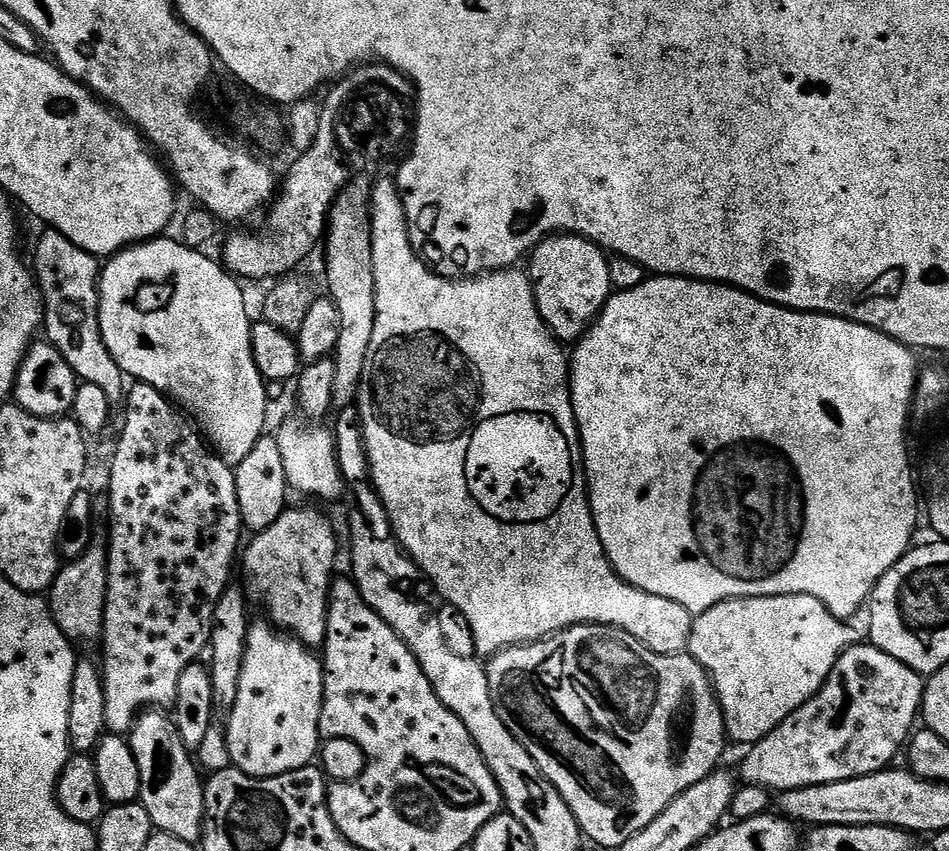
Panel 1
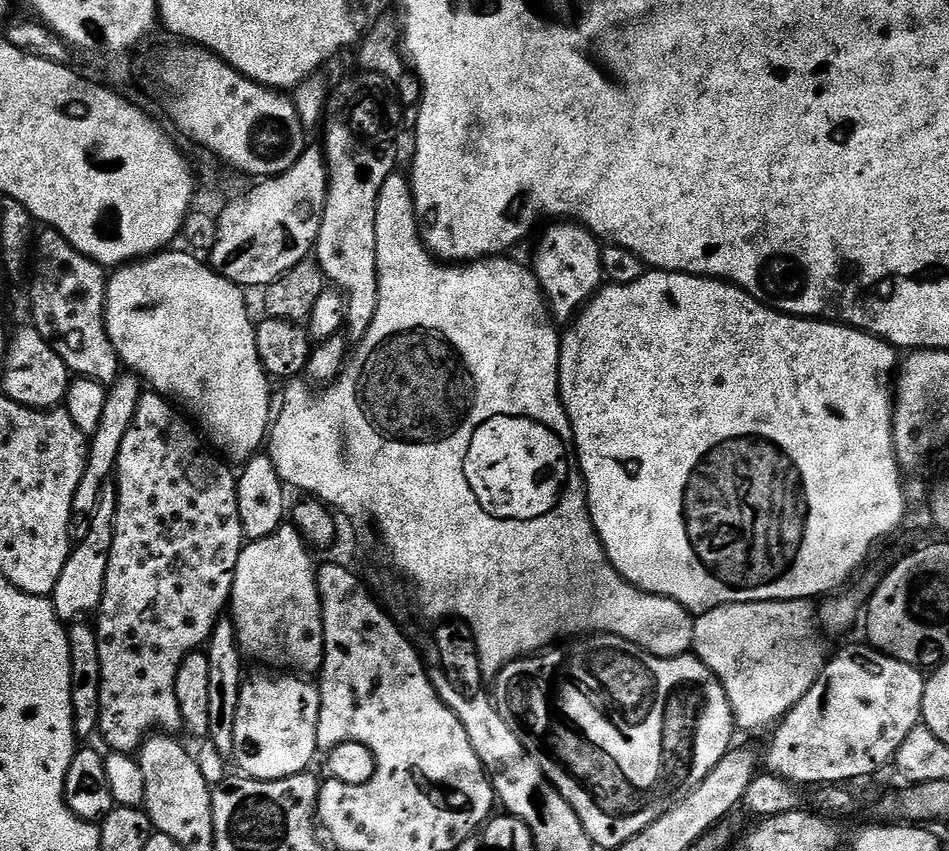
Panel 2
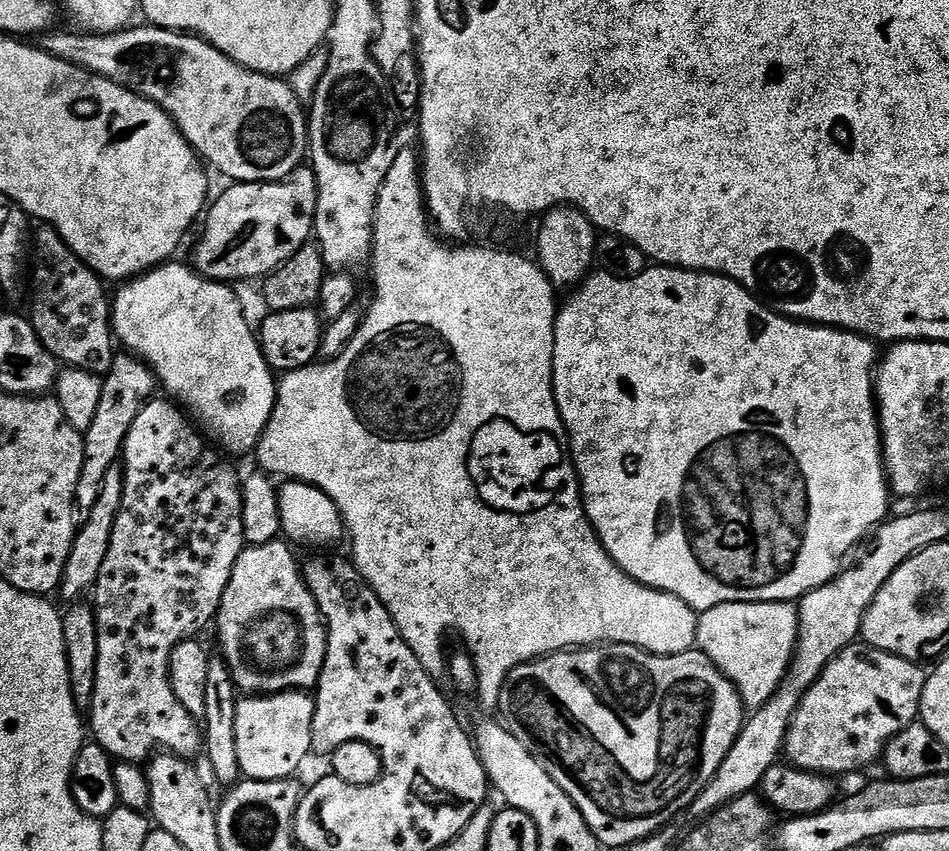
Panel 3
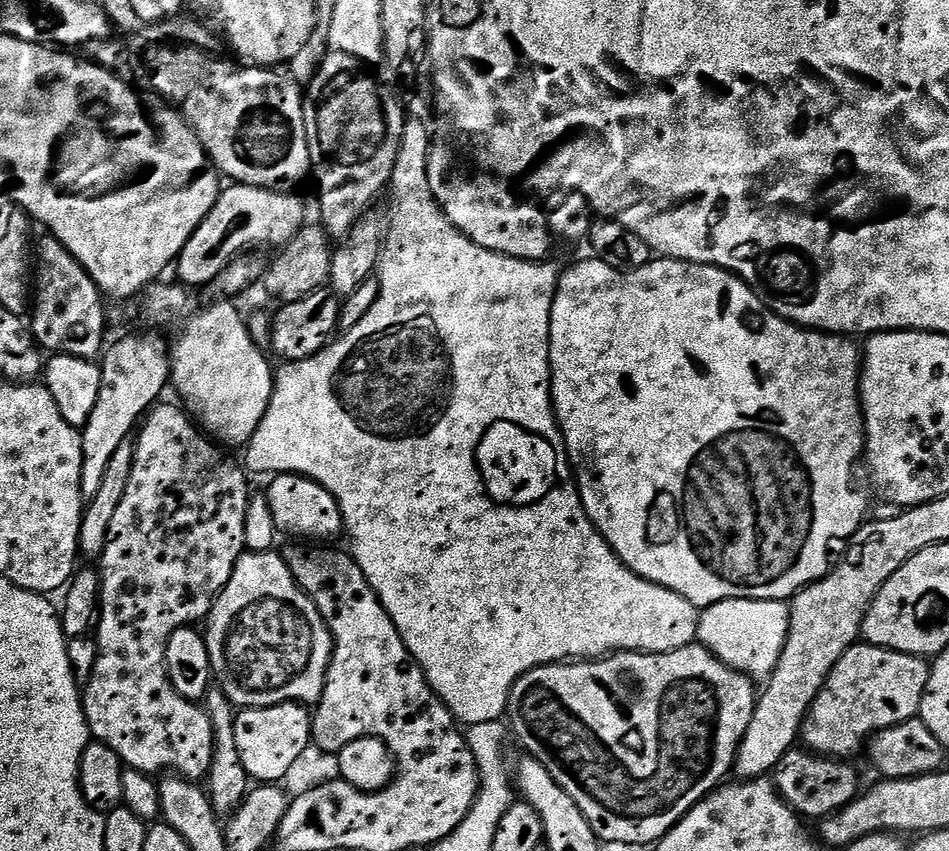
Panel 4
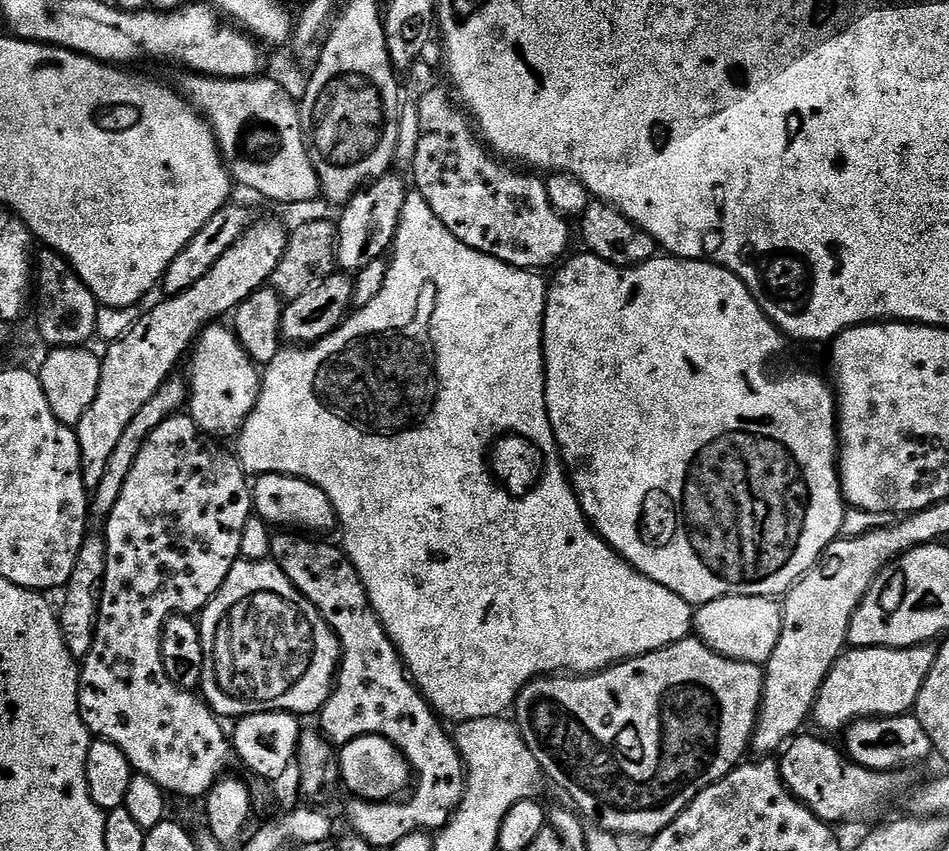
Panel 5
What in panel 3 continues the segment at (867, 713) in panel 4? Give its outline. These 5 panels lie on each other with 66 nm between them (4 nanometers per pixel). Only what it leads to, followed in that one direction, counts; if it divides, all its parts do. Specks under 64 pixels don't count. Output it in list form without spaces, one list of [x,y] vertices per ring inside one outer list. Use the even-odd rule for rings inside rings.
[[[857,642],[844,648],[834,659],[829,662],[824,672],[818,679],[810,685],[808,691],[800,697],[800,705],[798,710],[792,716],[792,721],[788,727],[788,733],[784,739],[783,755],[786,757],[787,763],[791,764],[793,768],[801,768],[803,772],[823,772],[825,776],[839,778],[843,772],[856,772],[859,768],[864,768],[867,764],[872,764],[881,759],[884,754],[884,747],[897,736],[902,730],[906,730],[911,724],[917,723],[920,714],[920,699],[922,698],[922,690],[924,689],[924,682],[926,679],[926,672],[919,663],[907,660],[906,658],[898,658],[889,652],[883,652],[877,648],[870,648],[863,642]]]

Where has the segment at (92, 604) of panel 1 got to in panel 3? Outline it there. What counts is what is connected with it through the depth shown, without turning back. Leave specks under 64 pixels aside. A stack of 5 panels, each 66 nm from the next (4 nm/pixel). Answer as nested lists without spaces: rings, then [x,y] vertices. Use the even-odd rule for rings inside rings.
[[[117,462],[106,470],[106,478],[102,478],[102,490],[98,494],[98,502],[83,517],[76,533],[76,541],[72,543],[70,558],[66,558],[66,570],[60,579],[59,595],[64,595],[68,602],[76,602],[84,595],[91,593],[96,587],[96,579],[102,570],[102,562],[106,562],[106,550],[110,550],[110,538],[114,530],[114,522],[118,518],[118,510],[122,506],[124,493],[124,466]]]

